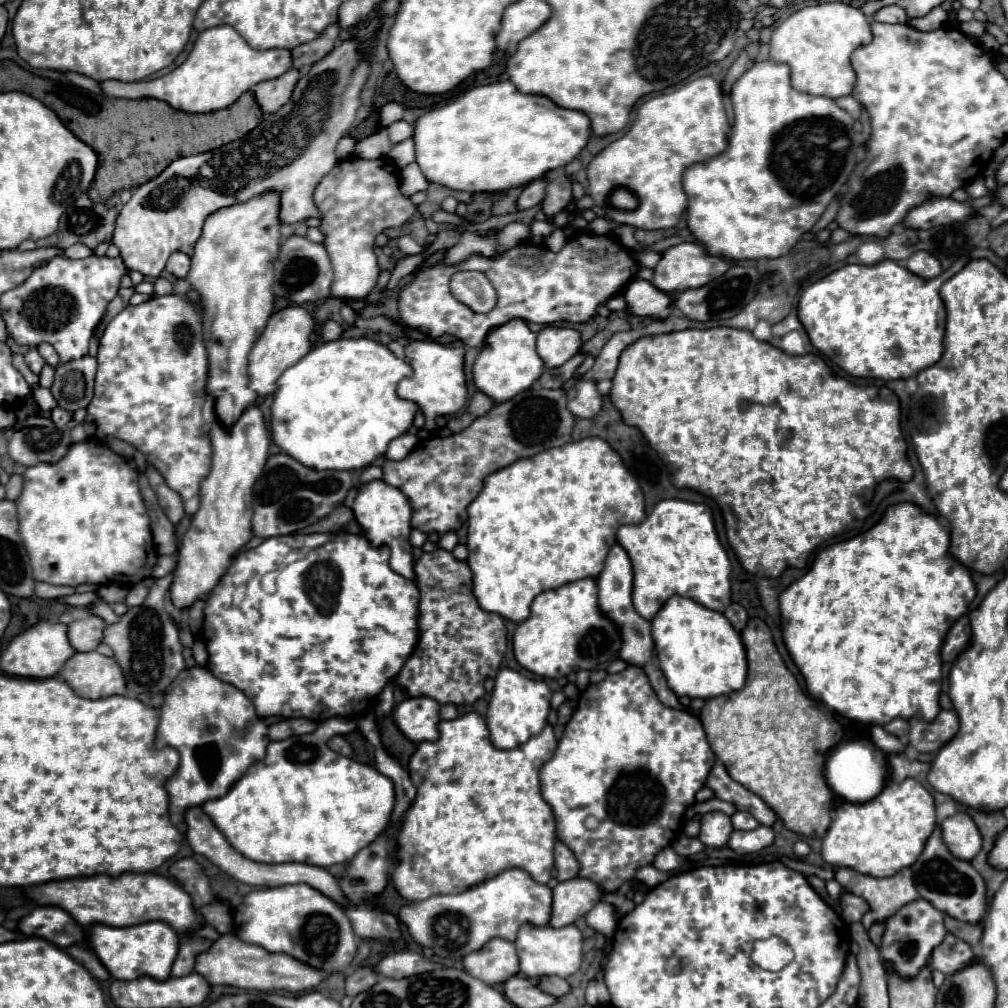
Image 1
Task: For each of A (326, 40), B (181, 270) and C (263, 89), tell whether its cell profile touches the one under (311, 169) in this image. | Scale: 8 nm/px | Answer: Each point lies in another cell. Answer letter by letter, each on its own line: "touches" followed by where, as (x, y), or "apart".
A: touches (323, 57)
B: touches (174, 252)
C: touches (289, 99)

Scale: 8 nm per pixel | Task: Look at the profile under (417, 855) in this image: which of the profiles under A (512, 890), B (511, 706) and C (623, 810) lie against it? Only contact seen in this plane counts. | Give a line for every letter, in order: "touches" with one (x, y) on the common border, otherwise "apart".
A: touches (481, 882)
B: touches (507, 749)
C: touches (541, 793)

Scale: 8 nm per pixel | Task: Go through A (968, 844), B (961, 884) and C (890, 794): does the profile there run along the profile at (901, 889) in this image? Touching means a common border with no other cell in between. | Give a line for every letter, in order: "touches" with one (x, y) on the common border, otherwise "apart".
A: apart
B: touches (914, 882)
C: touches (870, 874)

